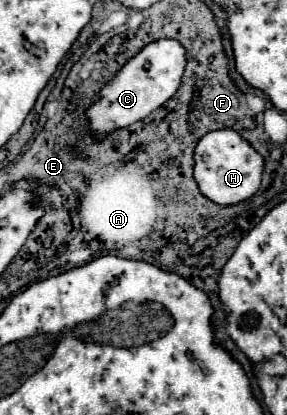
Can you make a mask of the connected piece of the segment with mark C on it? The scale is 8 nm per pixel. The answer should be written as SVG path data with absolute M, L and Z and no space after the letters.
M163 38L147 44L135 58L131 58L119 74L101 90L99 102L95 102L87 116L97 136L107 136L117 128L125 128L137 120L143 120L153 110L163 106L179 88L187 64L187 52L179 40Z

